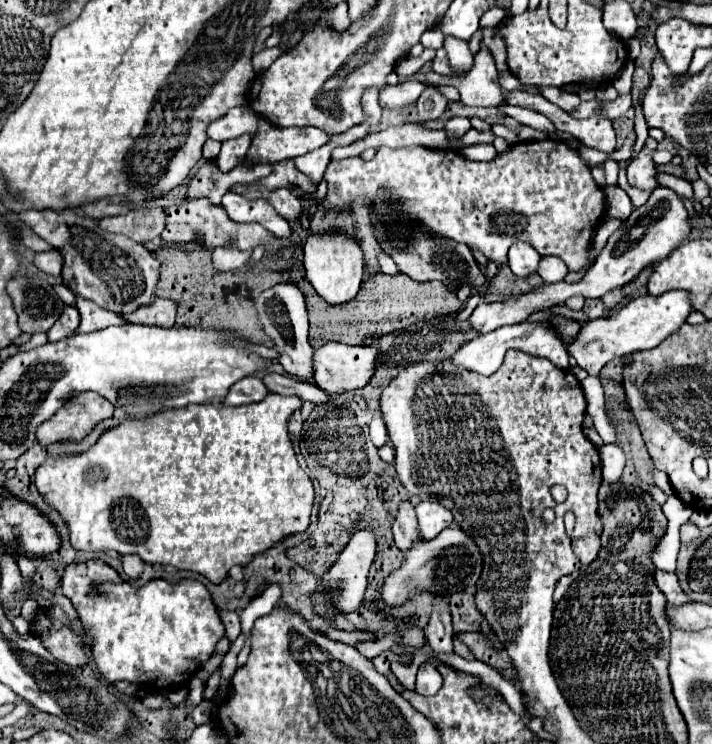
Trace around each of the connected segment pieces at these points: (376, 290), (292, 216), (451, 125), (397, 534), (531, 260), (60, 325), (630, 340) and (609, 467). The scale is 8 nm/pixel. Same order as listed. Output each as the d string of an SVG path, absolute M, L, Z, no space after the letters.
M376 274L364 280L360 294L344 306L328 306L312 286L304 286L306 306L310 314L310 342L320 346L320 342L344 342L344 344L364 344L366 338L380 338L394 330L408 328L418 320L432 320L434 316L452 314L462 308L456 292L450 292L442 282L416 282L406 274L386 276Z
M276 188L276 190L268 192L268 202L290 224L298 222L300 214L302 214L302 200L298 196L288 192L286 188Z
M450 118L444 126L444 130L446 130L448 137L452 140L452 146L449 146L449 148L454 150L459 149L454 140L462 137L464 132L468 132L471 128L472 125L468 118Z
M408 500L398 504L398 514L392 524L392 532L394 532L394 542L400 550L408 550L408 546L412 546L414 540L420 540L416 518L412 514L412 504Z
M516 242L508 252L508 266L520 278L528 278L538 270L542 256L526 242Z
M66 306L64 308L64 314L58 318L58 322L52 326L52 330L48 330L48 338L52 342L60 340L60 338L68 338L76 332L80 324L80 316L78 316L78 310L72 308L72 306Z
M672 290L660 296L642 296L634 298L628 306L624 306L620 312L608 318L596 318L584 324L584 330L580 330L580 338L568 346L568 352L576 358L576 364L584 368L590 376L598 376L602 366L614 358L628 356L638 350L648 350L664 342L670 334L674 334L690 316L692 312L690 292L686 290Z
M604 444L600 448L600 460L602 460L604 482L608 482L608 484L618 482L618 478L622 474L622 468L624 468L624 462L626 462L624 452L616 444Z

